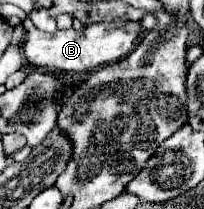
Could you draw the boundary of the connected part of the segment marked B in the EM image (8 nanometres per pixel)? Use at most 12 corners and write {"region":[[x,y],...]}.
{"region":[[25,18],[25,60],[91,72],[133,50],[139,22],[37,30]]}

